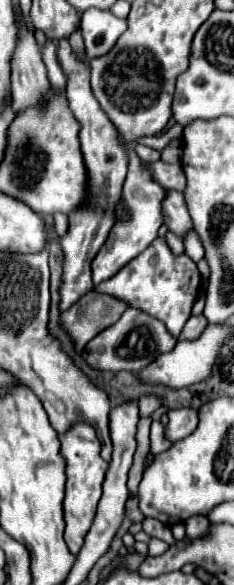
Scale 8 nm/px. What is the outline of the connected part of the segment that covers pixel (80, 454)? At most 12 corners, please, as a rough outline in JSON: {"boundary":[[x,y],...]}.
{"boundary":[[96,431],[58,435],[66,461],[64,541],[76,555],[102,495],[108,463]]}

